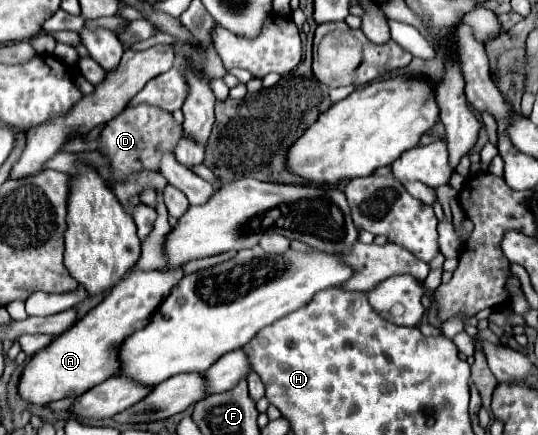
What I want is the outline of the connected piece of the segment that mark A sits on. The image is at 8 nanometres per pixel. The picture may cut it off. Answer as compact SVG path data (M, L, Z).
M174 268L174 270L134 270L134 272L130 272L122 282L118 282L110 290L110 294L96 308L92 308L82 320L78 320L70 330L66 330L62 336L58 336L48 348L40 350L28 362L28 366L22 372L20 384L18 384L20 396L28 402L34 402L34 404L48 404L48 402L68 398L68 396L76 398L76 396L88 392L90 388L94 388L96 384L102 384L104 380L116 376L120 372L118 352L120 352L122 342L130 334L134 334L136 330L142 330L150 322L152 314L158 310L162 300L178 286L182 276L184 276L184 272L180 268Z

